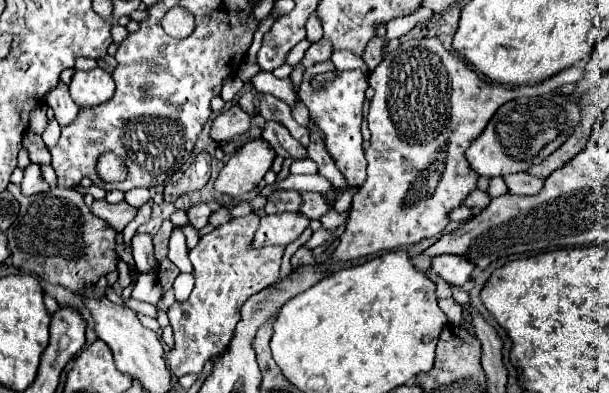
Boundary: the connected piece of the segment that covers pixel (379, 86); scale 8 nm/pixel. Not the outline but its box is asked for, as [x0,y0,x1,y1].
[333,38,583,262]

